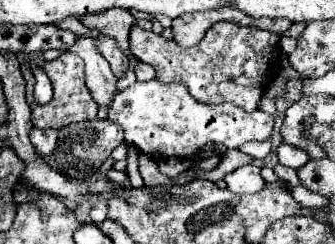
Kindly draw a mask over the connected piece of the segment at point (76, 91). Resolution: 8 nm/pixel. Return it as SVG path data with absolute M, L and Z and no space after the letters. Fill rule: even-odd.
M67 51L63 53L59 59L51 61L51 63L45 63L41 59L35 59L35 61L29 61L25 63L23 67L23 77L27 81L27 103L31 107L31 123L39 129L47 129L47 127L53 127L53 129L61 129L69 123L77 123L77 121L91 121L97 117L97 103L93 101L91 93L87 91L87 85L85 85L85 79L83 79L83 61L73 53L73 51ZM39 67L47 73L47 77L51 79L53 83L53 99L51 103L47 105L37 105L33 103L33 85L35 85L35 77L33 77L33 69Z

